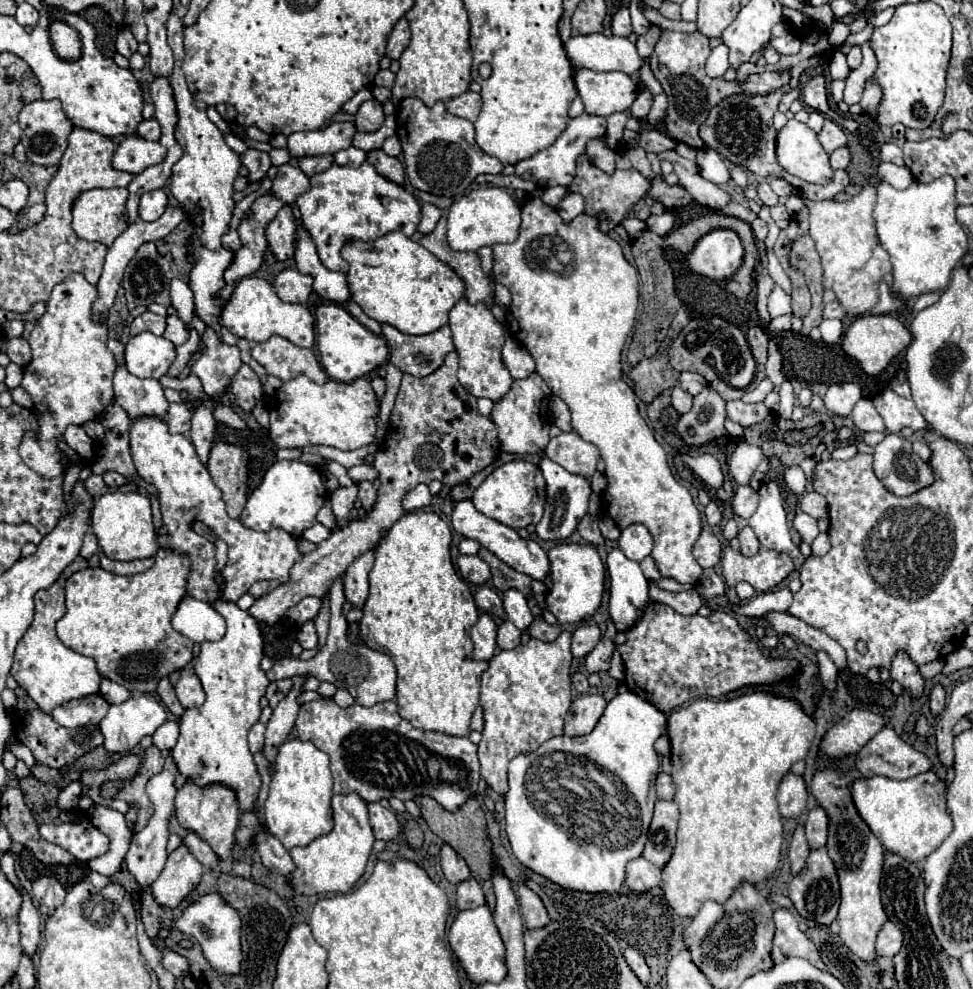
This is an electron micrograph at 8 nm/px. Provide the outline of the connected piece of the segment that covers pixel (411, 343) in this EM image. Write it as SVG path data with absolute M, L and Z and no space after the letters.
M382 325L382 331L390 349L390 363L414 377L434 373L444 363L444 355L454 349L448 325L428 335L404 335L392 325Z

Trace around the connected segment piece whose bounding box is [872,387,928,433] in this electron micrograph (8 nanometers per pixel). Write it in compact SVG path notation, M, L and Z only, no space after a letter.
M890 387L880 391L872 401L890 433L898 433L902 427L912 427L914 431L928 429L928 423L916 405L910 399L894 393Z

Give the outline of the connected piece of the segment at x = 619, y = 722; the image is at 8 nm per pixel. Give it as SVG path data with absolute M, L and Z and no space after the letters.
M622 693L616 695L604 709L600 721L596 723L594 731L582 737L552 737L548 741L544 741L536 751L532 751L530 755L518 755L510 761L508 765L508 781L510 781L510 791L504 797L506 803L506 833L512 845L512 853L516 855L516 859L526 865L528 869L544 875L546 879L554 881L556 885L564 887L564 889L574 889L574 891L586 891L586 893L616 893L620 891L626 873L624 867L628 861L638 859L644 843L648 839L648 827L650 827L650 819L652 819L652 809L646 807L648 803L648 791L650 791L650 783L658 773L660 761L658 761L658 753L654 751L654 741L666 733L666 715L662 711L658 711L652 703L644 701L642 697L638 697L636 693Z

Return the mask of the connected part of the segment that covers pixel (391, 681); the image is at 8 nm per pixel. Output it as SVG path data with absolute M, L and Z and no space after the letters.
M342 579L332 585L328 599L330 599L332 617L330 617L330 635L328 635L326 645L310 661L304 661L298 657L278 659L272 669L266 673L268 679L276 681L276 679L292 678L294 675L310 673L318 681L330 681L338 689L346 689L354 697L354 701L364 707L372 707L380 701L394 699L396 697L396 667L394 667L392 659L382 651L374 651L366 645L352 645L346 639L346 617L342 615L342 605L346 599L344 599Z

